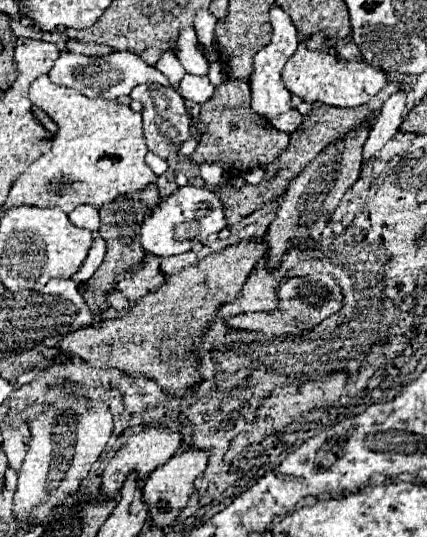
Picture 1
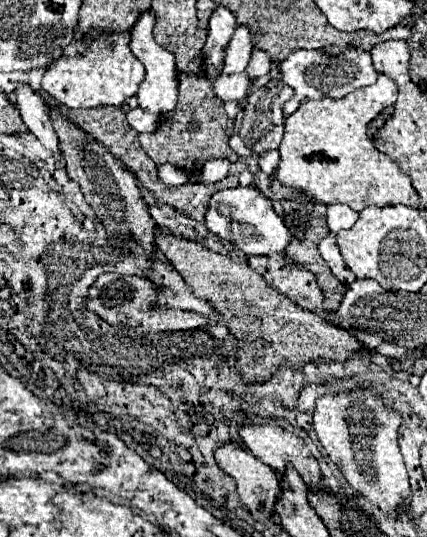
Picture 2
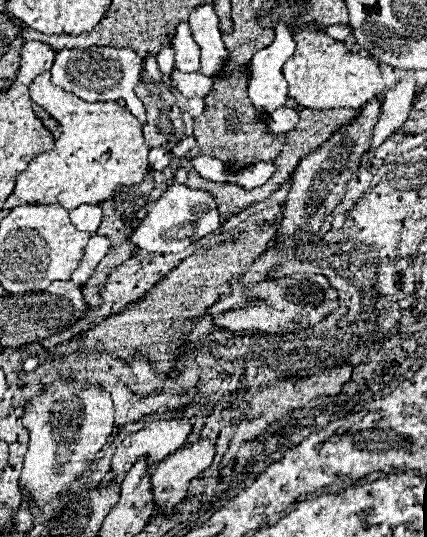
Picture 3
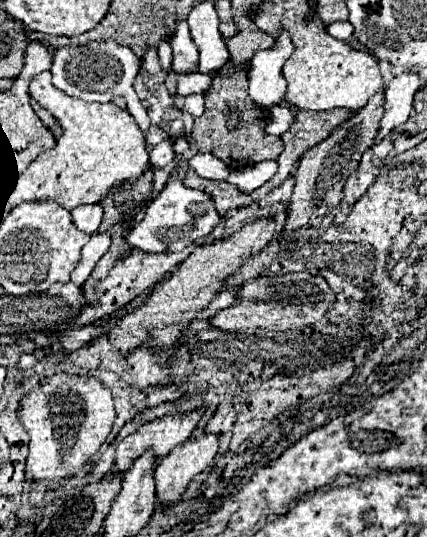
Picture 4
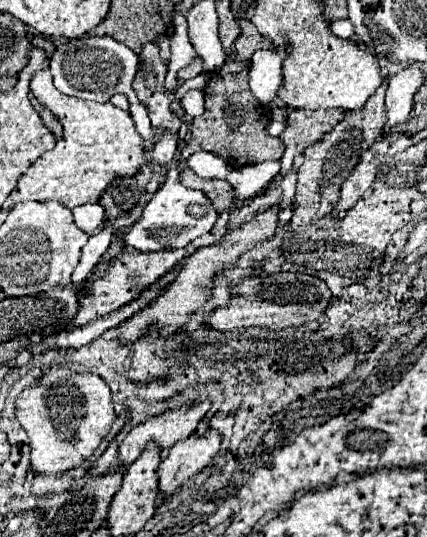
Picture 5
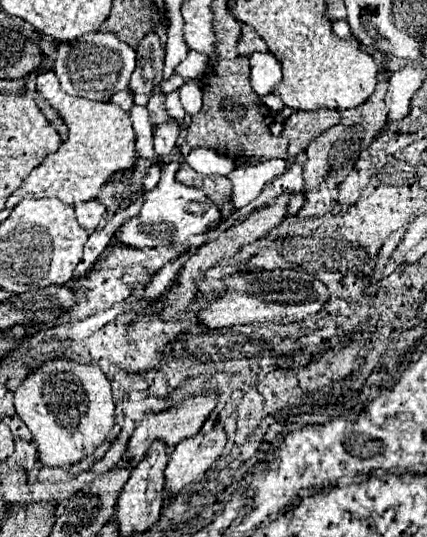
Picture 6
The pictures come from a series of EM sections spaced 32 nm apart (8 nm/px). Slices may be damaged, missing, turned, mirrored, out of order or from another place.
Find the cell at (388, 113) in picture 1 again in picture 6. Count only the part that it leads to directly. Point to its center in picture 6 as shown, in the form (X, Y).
(405, 84)

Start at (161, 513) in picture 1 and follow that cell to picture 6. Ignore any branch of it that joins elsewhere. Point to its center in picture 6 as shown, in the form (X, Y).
(190, 461)

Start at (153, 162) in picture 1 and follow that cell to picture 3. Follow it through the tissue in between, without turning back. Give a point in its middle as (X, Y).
(160, 158)

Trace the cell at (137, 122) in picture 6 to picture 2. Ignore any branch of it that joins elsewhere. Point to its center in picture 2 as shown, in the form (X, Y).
(316, 74)

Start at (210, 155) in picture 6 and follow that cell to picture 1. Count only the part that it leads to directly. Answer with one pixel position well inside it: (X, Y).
(180, 222)

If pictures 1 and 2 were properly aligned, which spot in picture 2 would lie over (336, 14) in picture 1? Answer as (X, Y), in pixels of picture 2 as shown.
(90, 14)

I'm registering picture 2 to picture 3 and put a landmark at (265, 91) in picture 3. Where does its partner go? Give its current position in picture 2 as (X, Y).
(161, 91)

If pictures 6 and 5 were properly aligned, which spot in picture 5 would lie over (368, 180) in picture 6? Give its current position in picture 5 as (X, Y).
(367, 182)

